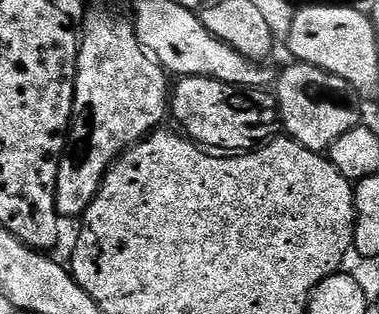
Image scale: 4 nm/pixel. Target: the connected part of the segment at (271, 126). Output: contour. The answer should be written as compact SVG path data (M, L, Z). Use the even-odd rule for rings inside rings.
M184 77L177 83L170 95L170 115L193 143L220 153L247 153L277 134L280 107L271 90L235 87L206 77Z

